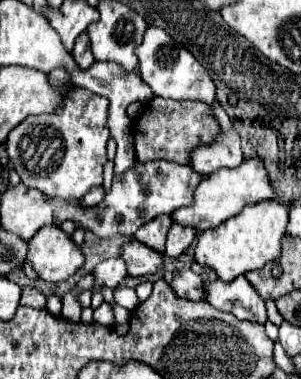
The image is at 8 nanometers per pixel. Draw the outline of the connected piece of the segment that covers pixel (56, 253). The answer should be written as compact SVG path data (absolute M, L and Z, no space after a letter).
M59 226L41 228L29 240L27 260L47 282L67 280L85 264L81 248Z

